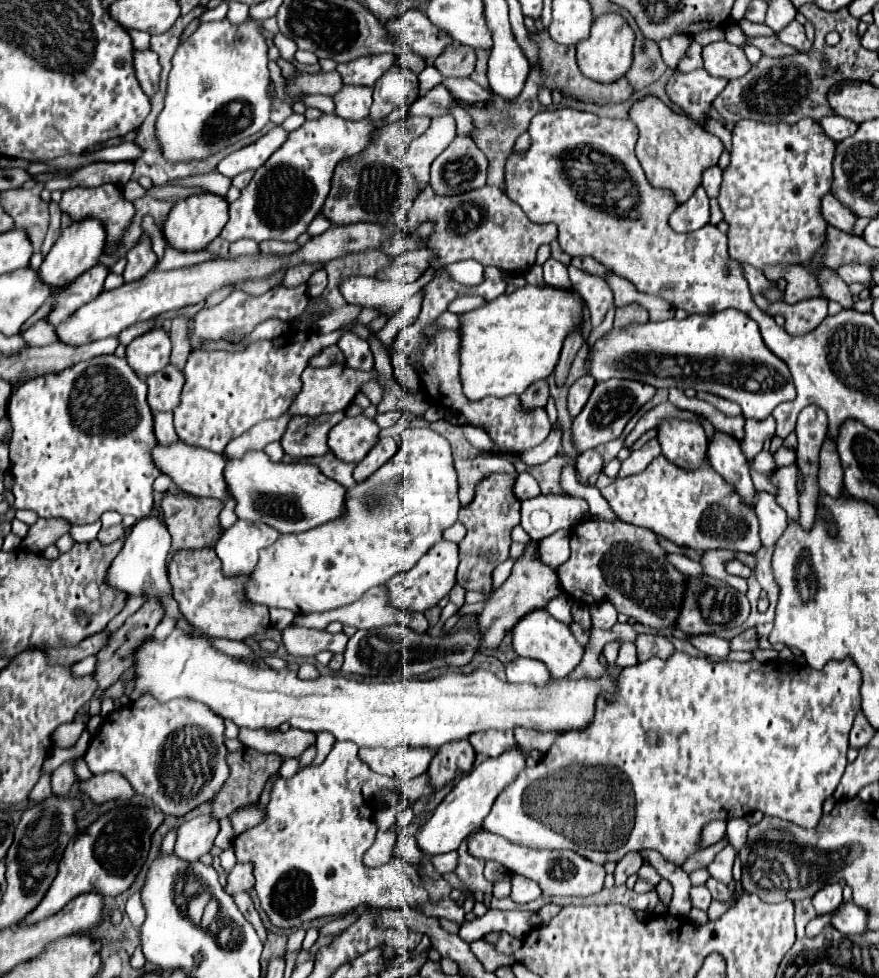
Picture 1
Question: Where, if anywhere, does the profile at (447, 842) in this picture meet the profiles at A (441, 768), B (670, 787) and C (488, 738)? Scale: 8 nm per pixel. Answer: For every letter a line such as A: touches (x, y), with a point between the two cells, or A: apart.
A: touches (464, 774)
B: touches (499, 794)
C: touches (503, 751)

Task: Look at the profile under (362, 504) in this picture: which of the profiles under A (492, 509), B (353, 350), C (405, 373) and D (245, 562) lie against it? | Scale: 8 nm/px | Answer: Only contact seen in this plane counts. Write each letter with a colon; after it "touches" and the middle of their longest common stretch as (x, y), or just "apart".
A: touches (457, 513)
B: apart
C: apart
D: touches (260, 553)

